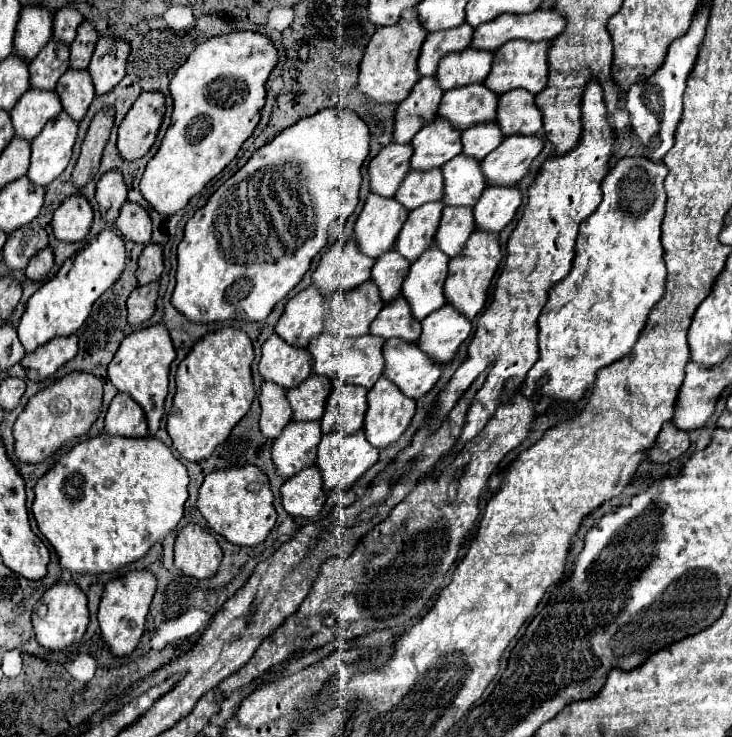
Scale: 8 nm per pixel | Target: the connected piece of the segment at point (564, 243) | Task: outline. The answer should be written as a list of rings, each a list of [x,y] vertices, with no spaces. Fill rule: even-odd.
[[[595,79],[589,81],[583,89],[581,123],[583,133],[579,143],[563,155],[549,155],[541,165],[539,175],[533,179],[527,191],[527,205],[523,215],[507,241],[507,257],[495,283],[493,301],[477,321],[465,363],[455,371],[449,385],[439,393],[439,401],[433,411],[437,423],[441,423],[441,415],[453,409],[459,393],[465,393],[477,375],[483,373],[489,363],[493,363],[483,387],[475,393],[475,399],[467,411],[463,435],[453,447],[451,455],[465,445],[465,431],[481,431],[485,427],[497,409],[497,401],[501,401],[503,389],[511,391],[513,387],[519,387],[527,371],[537,361],[537,317],[547,303],[547,289],[569,273],[575,255],[579,223],[587,219],[601,203],[601,181],[609,171],[609,159],[615,149],[615,133],[609,125],[603,89]]]

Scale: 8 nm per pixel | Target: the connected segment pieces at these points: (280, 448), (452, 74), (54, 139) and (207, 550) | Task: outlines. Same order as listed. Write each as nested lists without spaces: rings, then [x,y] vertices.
[[[291,421],[283,433],[279,435],[279,439],[275,439],[273,443],[273,465],[277,469],[277,473],[283,477],[283,479],[291,479],[295,473],[299,473],[301,469],[305,467],[311,467],[315,465],[315,459],[317,459],[317,445],[321,441],[321,429],[319,429],[319,423],[311,423],[311,421]]]
[[[463,49],[459,53],[449,53],[441,59],[435,73],[437,85],[443,91],[479,83],[487,77],[491,67],[491,53],[477,53],[477,49]]]
[[[59,113],[31,143],[31,167],[27,177],[33,185],[51,185],[69,165],[77,123],[67,113]]]
[[[187,525],[177,533],[175,567],[195,579],[209,579],[217,573],[221,549],[211,533],[199,525]]]

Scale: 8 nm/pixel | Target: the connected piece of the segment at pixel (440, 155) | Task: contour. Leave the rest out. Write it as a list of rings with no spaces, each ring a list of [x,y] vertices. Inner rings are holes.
[[[435,119],[431,125],[425,125],[411,141],[413,157],[409,169],[413,171],[431,171],[439,169],[443,163],[461,153],[461,131],[445,125],[447,121]]]

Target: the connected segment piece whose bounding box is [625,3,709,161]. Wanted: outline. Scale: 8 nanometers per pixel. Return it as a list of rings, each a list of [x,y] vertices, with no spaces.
[[[699,3],[695,17],[693,17],[689,29],[685,31],[685,35],[681,35],[679,41],[673,41],[669,45],[669,51],[667,51],[663,65],[651,77],[633,83],[629,87],[629,91],[625,93],[625,107],[631,113],[631,127],[637,133],[637,137],[641,139],[641,145],[645,149],[645,157],[649,157],[651,161],[661,161],[673,145],[673,135],[675,135],[677,123],[679,123],[681,113],[683,113],[685,81],[689,77],[689,71],[695,65],[699,45],[705,37],[707,21],[709,21],[709,5]]]

